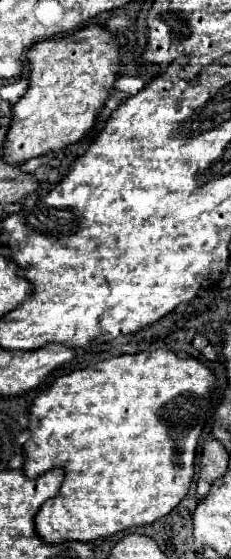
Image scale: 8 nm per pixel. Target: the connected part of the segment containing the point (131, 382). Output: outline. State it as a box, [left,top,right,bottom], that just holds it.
[23,349,215,543]

